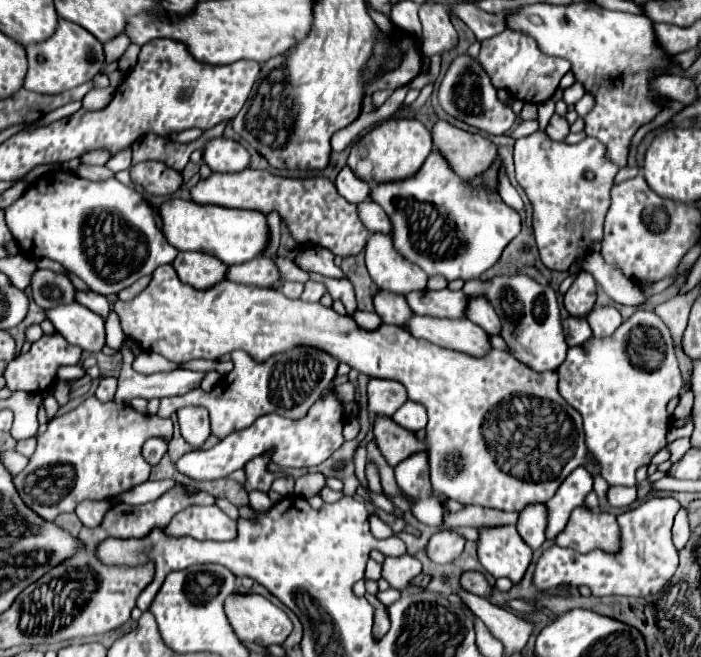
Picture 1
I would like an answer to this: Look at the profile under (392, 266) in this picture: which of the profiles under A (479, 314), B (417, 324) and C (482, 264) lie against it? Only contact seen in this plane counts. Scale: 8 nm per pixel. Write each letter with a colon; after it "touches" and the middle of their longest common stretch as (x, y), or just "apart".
A: apart
B: apart
C: touches (407, 258)

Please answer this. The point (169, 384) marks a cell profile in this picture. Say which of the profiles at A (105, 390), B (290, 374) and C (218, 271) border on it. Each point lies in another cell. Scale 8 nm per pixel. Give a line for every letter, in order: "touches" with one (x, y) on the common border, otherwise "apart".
A: touches (115, 390)
B: touches (180, 395)
C: apart

